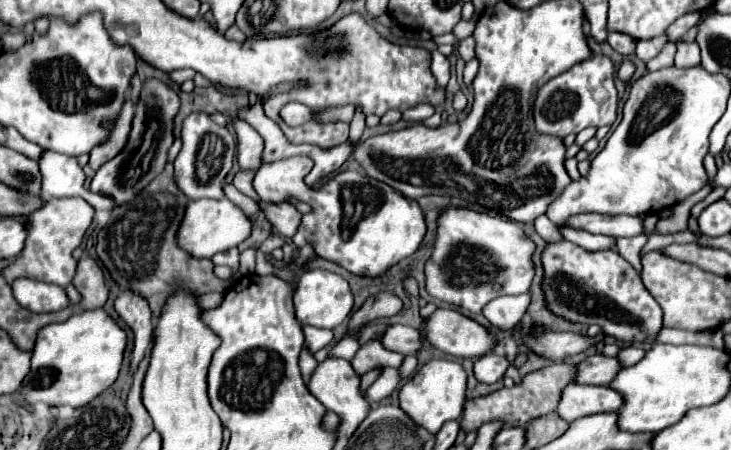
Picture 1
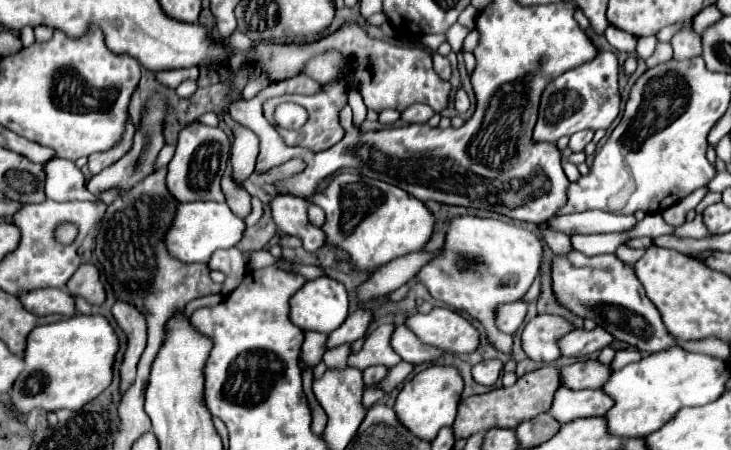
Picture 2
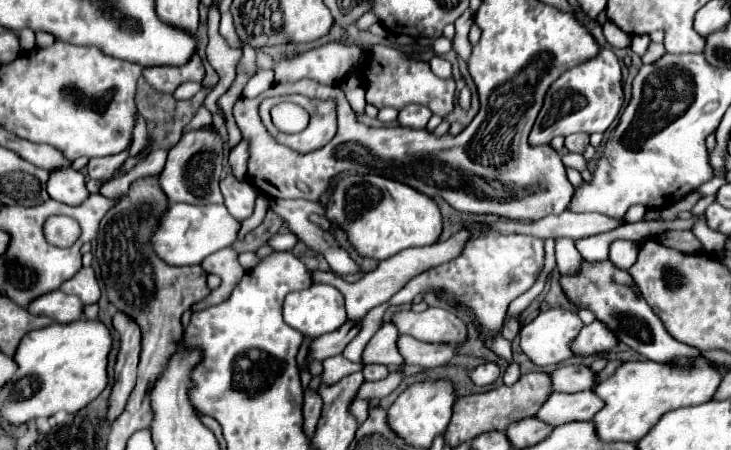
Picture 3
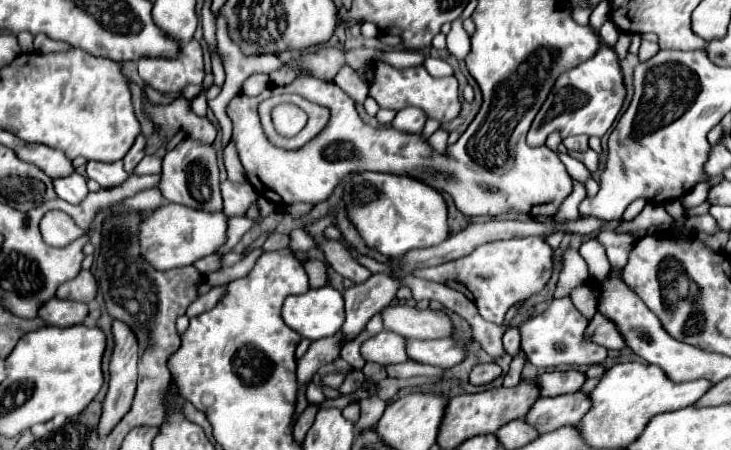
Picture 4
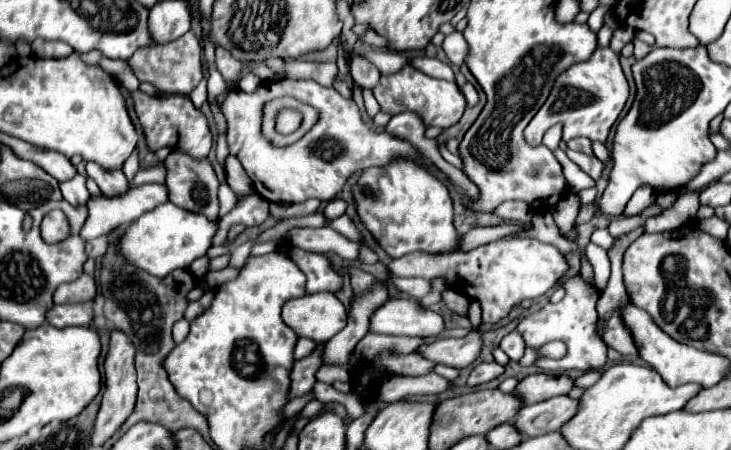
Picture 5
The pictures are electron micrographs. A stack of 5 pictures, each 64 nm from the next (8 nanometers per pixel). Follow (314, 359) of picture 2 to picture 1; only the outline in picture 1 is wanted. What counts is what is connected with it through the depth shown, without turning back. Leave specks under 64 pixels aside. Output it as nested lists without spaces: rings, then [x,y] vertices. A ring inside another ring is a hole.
[[[304,326],[304,336],[306,336],[306,348],[310,354],[316,354],[324,346],[328,346],[334,340],[332,330],[324,328],[314,328],[314,326]]]

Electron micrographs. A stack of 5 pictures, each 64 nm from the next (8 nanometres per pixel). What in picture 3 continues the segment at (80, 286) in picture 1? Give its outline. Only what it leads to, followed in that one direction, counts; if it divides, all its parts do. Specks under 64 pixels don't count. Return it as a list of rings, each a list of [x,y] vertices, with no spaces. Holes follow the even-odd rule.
[[[82,268],[72,280],[66,280],[60,288],[64,294],[78,296],[84,304],[94,304],[100,298],[100,286],[92,268]]]

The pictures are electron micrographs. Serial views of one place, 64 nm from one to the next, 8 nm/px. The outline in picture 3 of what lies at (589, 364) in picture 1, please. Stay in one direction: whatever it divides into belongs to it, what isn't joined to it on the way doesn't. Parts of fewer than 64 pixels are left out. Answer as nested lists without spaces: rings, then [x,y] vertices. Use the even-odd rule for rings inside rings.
[[[564,366],[550,374],[552,392],[580,392],[594,388],[594,372],[588,366]]]

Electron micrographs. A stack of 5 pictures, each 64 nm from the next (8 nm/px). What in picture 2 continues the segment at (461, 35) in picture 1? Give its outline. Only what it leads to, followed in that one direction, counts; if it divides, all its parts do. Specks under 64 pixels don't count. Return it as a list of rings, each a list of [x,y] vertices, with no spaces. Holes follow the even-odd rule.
[[[455,23],[449,28],[446,33],[446,38],[452,48],[452,51],[454,51],[455,53],[459,53],[461,51],[464,39],[468,35],[468,33],[469,30],[459,23]]]

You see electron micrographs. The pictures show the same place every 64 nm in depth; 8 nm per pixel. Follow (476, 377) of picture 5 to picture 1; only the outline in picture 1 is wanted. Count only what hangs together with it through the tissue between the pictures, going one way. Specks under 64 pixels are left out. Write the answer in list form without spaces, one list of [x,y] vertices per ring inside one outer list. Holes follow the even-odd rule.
[[[490,354],[490,356],[482,356],[474,362],[474,376],[478,382],[484,382],[484,384],[494,384],[496,380],[500,380],[504,376],[508,368],[508,360],[502,358],[502,356],[496,356],[496,354]]]

